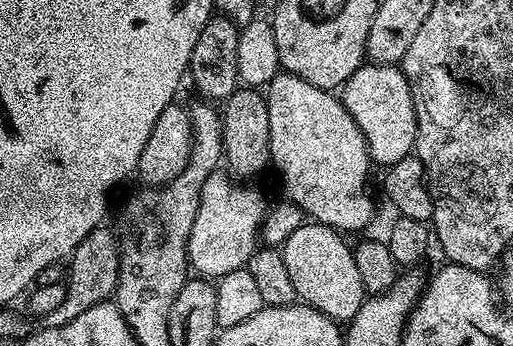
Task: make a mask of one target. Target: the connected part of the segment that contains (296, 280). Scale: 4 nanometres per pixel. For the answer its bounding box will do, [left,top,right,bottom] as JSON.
[282,220,366,324]

